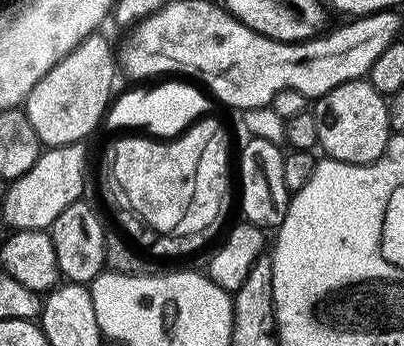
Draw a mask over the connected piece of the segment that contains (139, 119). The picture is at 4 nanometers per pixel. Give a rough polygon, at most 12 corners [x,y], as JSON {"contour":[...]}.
{"contour":[[199,86],[120,93],[105,128],[173,139],[208,109]]}

